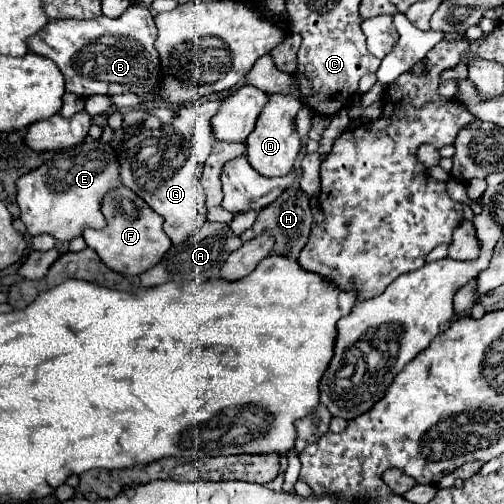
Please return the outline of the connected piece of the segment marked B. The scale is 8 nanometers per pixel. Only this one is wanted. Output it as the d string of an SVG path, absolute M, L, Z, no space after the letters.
M129 6L119 18L107 18L107 16L97 16L97 18L91 18L91 20L51 20L49 26L45 26L45 30L41 30L41 34L35 34L33 38L29 38L29 50L35 52L35 54L41 54L41 56L47 56L51 58L59 70L63 72L65 76L65 90L67 92L75 92L77 96L81 98L89 98L89 96L95 96L95 94L103 94L103 96L113 96L113 94L137 94L137 96L157 96L157 88L161 86L161 60L159 60L159 52L155 50L153 42L155 42L155 36L157 36L157 30L155 30L155 22L153 22L153 16L147 8L143 6Z

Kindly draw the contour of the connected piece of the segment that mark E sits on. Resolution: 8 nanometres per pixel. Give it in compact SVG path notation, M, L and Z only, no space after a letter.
M85 140L73 148L57 152L51 160L47 160L37 170L21 176L17 180L17 204L21 208L21 220L25 222L31 236L37 234L53 234L57 240L73 240L83 234L85 228L105 228L105 216L101 212L103 198L121 186L119 178L119 160L117 152L103 144L101 140Z

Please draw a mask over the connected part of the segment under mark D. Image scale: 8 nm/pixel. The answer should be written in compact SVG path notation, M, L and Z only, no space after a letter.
M269 94L269 104L261 112L255 130L249 134L249 138L245 142L247 160L261 176L267 176L267 178L285 176L293 168L295 158L301 150L301 140L295 130L295 114L299 108L301 108L301 100L281 96L281 94Z

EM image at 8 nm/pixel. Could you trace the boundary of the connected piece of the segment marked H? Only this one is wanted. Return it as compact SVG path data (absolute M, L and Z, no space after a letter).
M295 182L291 188L287 188L275 202L271 202L269 206L265 206L255 224L253 224L253 230L255 234L261 234L263 230L267 230L269 234L275 236L275 248L273 248L273 254L285 254L289 258L297 258L301 248L305 246L307 242L307 236L309 236L309 230L311 230L311 224L313 224L313 218L311 218L311 210L309 210L309 198L307 194L299 188L299 184Z

